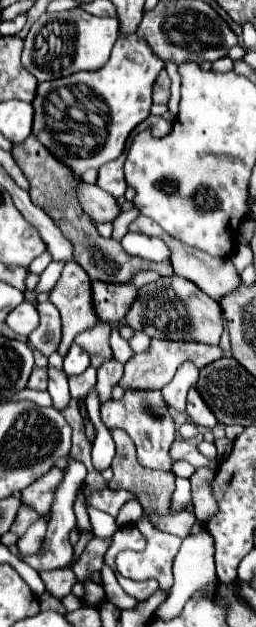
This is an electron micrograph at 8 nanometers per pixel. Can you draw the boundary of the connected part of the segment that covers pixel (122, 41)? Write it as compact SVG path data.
M138 35L118 37L108 63L102 69L82 73L82 85L86 85L92 93L96 93L96 97L104 101L102 105L106 105L106 113L102 115L104 121L100 125L100 135L98 135L100 145L84 149L84 143L60 143L58 121L48 121L48 113L44 113L44 99L48 97L50 91L64 87L64 79L52 81L52 83L42 83L38 87L38 95L32 101L32 105L34 105L32 133L58 161L68 165L68 169L72 169L72 173L76 173L76 177L80 177L86 169L100 169L104 163L120 157L130 131L150 115L152 85L162 67L164 67L164 61L160 57L156 57L156 53L152 53L148 41L144 41Z

